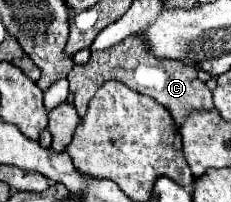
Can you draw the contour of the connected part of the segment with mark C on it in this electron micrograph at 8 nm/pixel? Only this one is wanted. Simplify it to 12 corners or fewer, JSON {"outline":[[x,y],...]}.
{"outline":[[140,36],[92,52],[68,82],[80,118],[106,80],[170,110],[214,110],[196,68],[158,60]]}

